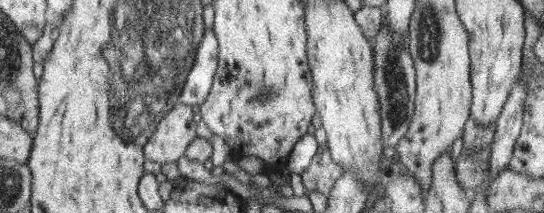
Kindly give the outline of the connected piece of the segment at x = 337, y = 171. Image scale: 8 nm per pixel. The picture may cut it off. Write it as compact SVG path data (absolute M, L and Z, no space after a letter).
M321 150L309 167L303 171L302 182L307 189L307 195L312 191L319 191L326 197L332 193L333 186L337 180L344 174L345 169L339 163L335 163L329 151Z

